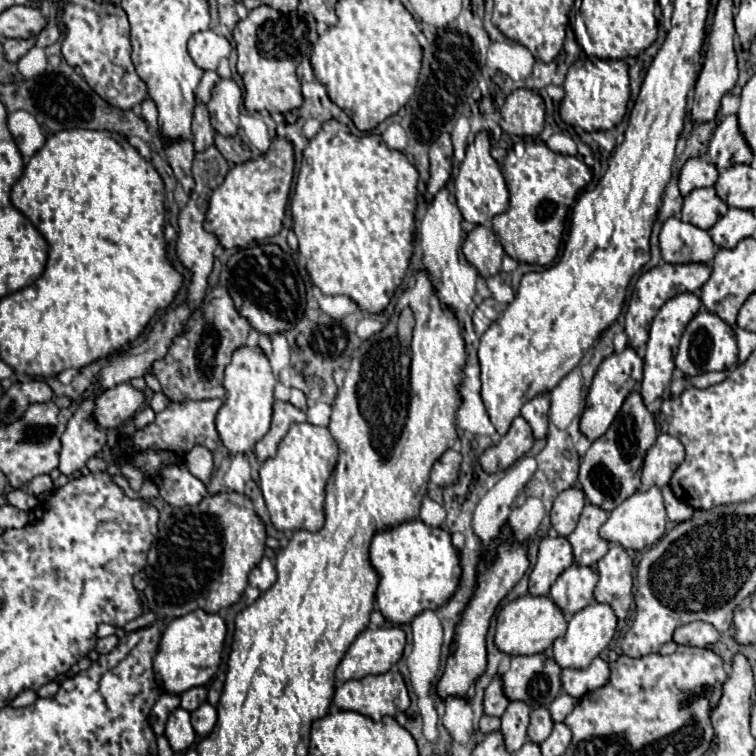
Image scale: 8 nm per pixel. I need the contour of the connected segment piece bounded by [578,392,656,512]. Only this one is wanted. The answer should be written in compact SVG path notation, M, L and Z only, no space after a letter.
M632 392L618 416L614 418L612 426L604 436L592 442L588 452L582 456L578 482L586 500L602 510L610 512L612 508L620 506L628 496L632 496L640 488L640 468L644 464L644 456L656 440L656 422L654 416L646 410L638 392Z

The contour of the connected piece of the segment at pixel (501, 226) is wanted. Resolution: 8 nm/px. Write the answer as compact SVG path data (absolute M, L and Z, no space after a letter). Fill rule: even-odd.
M522 140L508 150L502 174L510 192L510 204L506 212L492 218L492 230L510 258L548 266L558 254L568 210L574 206L578 192L592 180L592 172L576 156L556 154L536 140Z

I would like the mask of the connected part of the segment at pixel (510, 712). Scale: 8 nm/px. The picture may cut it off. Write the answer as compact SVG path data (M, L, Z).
M518 700L510 702L506 712L502 714L500 732L504 738L504 746L510 754L516 754L522 748L522 744L528 740L528 734L526 734L528 720L530 720L530 708L526 704L520 704Z

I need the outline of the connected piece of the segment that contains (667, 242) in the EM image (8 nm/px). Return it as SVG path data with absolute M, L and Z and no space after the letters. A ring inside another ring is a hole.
M672 216L662 226L660 250L668 264L710 264L714 256L714 242L706 230Z

